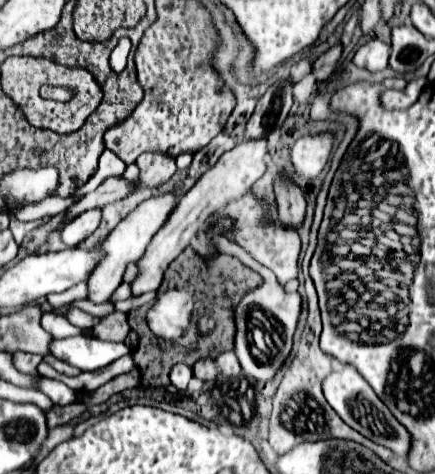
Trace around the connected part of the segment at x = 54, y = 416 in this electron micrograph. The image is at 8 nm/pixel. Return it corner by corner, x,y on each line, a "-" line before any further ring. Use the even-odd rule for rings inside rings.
73,402
73,404
67,404
67,406
53,406
45,412
45,418
47,418
47,426
49,428
55,428
55,426
63,426
71,420
75,420
77,416
81,416
85,412
85,404
81,402

